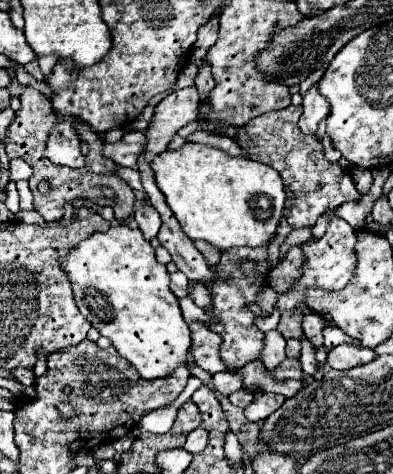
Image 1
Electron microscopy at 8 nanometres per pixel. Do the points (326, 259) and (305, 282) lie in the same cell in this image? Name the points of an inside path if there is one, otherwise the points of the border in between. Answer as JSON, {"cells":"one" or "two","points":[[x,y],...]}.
{"cells":"one","points":[[314,272]]}

